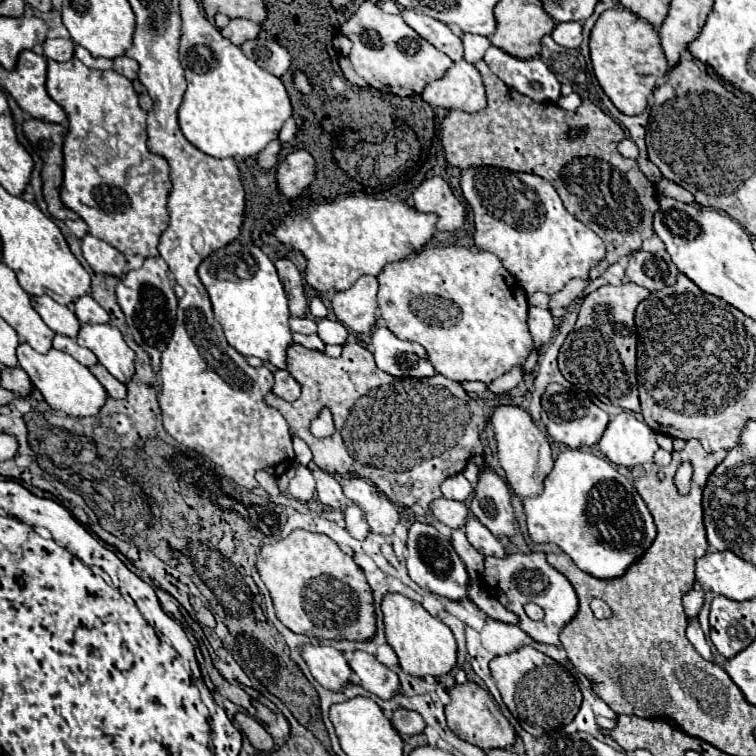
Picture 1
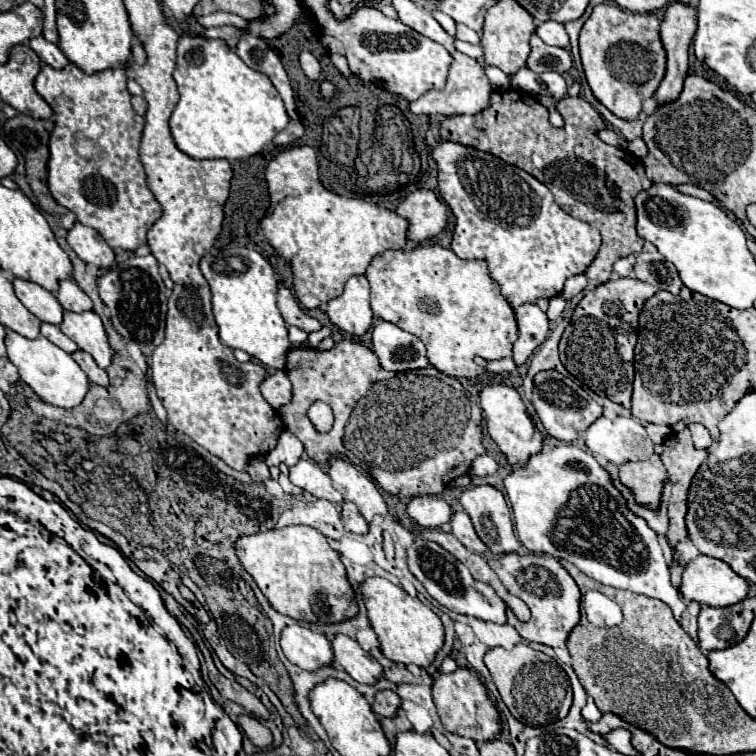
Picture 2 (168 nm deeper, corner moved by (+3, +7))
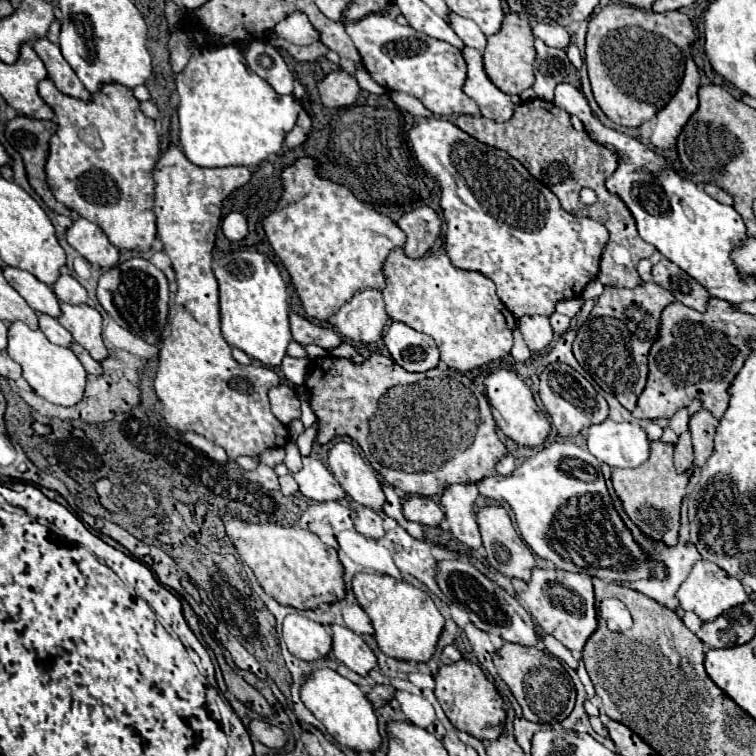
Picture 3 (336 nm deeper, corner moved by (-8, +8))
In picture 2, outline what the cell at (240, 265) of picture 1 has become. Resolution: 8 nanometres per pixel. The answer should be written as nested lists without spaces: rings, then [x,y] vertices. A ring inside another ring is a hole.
[[[226,247],[202,257],[200,269],[212,289],[212,309],[218,337],[232,349],[242,349],[272,369],[284,369],[288,353],[286,323],[276,307],[278,281],[270,263],[252,249]]]

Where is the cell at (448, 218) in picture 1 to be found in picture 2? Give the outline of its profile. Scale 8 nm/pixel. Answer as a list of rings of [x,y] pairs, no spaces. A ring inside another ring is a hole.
[[[418,189],[410,193],[400,207],[396,207],[396,213],[408,221],[408,239],[414,243],[424,243],[446,227],[448,207],[436,193]]]

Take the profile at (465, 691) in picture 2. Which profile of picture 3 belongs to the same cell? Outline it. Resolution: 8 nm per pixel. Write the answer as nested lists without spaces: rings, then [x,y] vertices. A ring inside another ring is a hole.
[[[459,660],[455,664],[441,666],[435,676],[435,696],[443,712],[447,714],[447,718],[457,730],[467,732],[479,740],[489,740],[489,742],[501,736],[505,718],[507,718],[503,710],[503,698],[499,696],[497,688],[487,680],[487,676],[477,664]]]

